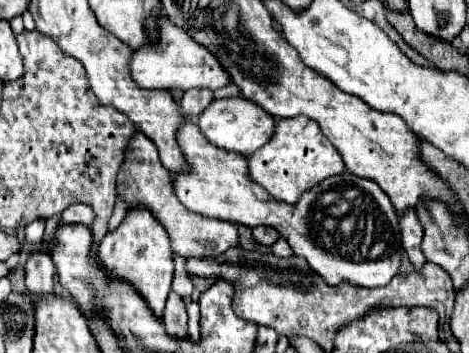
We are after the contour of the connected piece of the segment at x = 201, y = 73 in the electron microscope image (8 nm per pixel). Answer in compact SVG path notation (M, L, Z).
M160 17L158 21L160 25L160 43L148 43L142 49L134 51L132 59L130 59L130 71L134 81L144 87L144 89L192 89L192 87L208 87L212 91L224 87L230 83L230 77L226 75L226 71L222 71L222 65L214 59L214 55L210 55L210 51L206 51L202 45L194 43L194 39L190 39L190 35L186 35L184 31L174 29L174 23L168 23L166 17Z

